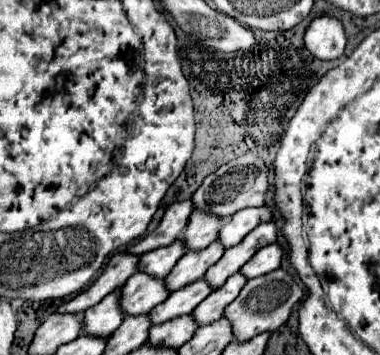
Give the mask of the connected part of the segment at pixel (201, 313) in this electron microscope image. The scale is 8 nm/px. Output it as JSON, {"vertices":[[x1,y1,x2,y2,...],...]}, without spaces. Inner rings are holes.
{"vertices":[[237,271,235,275,231,275,231,277,225,281,223,287,219,287,217,291,213,291,213,293,201,303,201,307,193,311,193,317,197,319,197,323,199,323,199,325,207,325,207,323,223,317,225,307,227,307,231,301,237,299,237,295,239,295,239,291,243,289,245,283,247,283,247,277,245,277,241,271]]}

